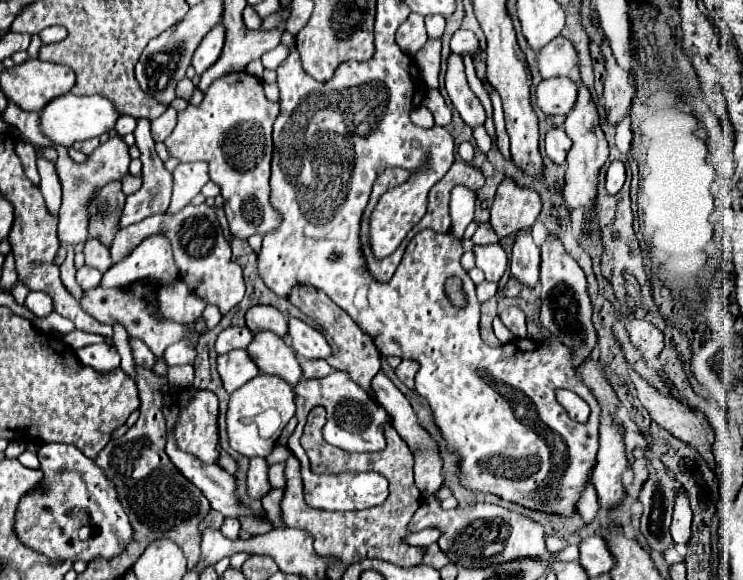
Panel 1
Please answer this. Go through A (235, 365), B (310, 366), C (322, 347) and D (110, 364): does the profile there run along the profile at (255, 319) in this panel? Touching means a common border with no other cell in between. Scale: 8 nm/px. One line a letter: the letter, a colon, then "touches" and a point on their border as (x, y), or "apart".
A: apart
B: apart
C: touches (288, 325)
D: apart

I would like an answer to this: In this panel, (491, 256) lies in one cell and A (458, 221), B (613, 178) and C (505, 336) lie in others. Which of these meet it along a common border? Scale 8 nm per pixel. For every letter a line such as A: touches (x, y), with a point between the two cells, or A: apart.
A: apart
B: apart
C: apart

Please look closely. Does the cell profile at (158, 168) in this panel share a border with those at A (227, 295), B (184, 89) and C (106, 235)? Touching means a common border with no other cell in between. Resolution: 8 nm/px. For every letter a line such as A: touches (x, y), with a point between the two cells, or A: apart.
A: touches (143, 219)
B: apart
C: touches (121, 214)

